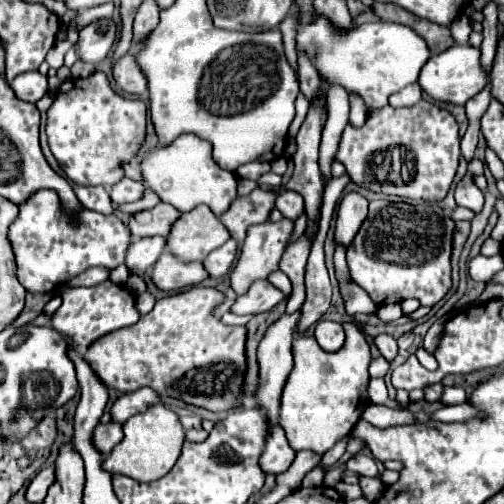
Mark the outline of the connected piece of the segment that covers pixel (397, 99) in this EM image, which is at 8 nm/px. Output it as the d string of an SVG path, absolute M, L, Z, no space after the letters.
M419 84L407 86L405 90L399 90L397 94L393 94L393 98L389 98L389 106L393 108L403 108L403 106L415 106L421 100L421 88Z

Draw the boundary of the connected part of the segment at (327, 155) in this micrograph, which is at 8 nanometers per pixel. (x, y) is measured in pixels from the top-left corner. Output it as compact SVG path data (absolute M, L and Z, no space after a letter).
M333 86L327 90L327 104L329 104L327 122L325 122L323 138L321 138L321 146L319 146L319 168L321 168L321 176L325 182L331 180L331 164L335 162L341 132L347 126L349 98L341 90L341 86Z

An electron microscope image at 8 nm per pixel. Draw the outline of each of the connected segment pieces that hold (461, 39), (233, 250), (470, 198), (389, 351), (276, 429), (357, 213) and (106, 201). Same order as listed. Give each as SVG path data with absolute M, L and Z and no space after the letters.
M461 14L461 18L457 18L457 22L453 22L453 26L451 26L451 36L457 44L467 44L469 34L471 34L471 28L469 28L467 16Z
M227 240L221 248L213 250L205 260L203 260L203 266L207 270L207 274L211 278L221 278L229 272L233 260L235 260L235 254L237 254L237 242L233 240Z
M471 160L467 174L455 188L455 200L457 206L465 206L473 212L479 212L483 208L483 192L475 184L475 174L483 174L484 163L479 160Z
M379 334L373 342L375 342L375 346L379 348L379 352L383 354L383 358L389 360L389 362L391 362L391 360L397 356L397 352L399 352L397 340L395 340L393 336L389 336L389 334Z
M273 422L273 430L269 432L265 450L261 454L261 468L267 474L281 474L291 466L293 460L295 452L285 438L285 430L279 426L279 422Z
M347 192L339 200L335 240L349 246L349 242L357 234L361 222L365 220L365 214L367 214L367 200L359 192Z
M73 184L73 192L75 192L75 196L79 198L79 202L85 208L101 212L101 214L111 214L113 212L113 204L111 204L107 188L103 188L103 186L77 186L77 184Z

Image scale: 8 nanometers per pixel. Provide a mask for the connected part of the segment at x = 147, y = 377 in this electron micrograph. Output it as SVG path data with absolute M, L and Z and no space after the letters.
M195 286L187 292L165 296L157 300L153 310L141 316L137 324L109 332L105 338L93 342L93 346L85 352L85 360L93 364L95 374L105 382L105 386L113 386L121 392L133 392L137 388L149 386L157 394L171 396L211 412L227 412L231 408L239 408L243 406L245 398L243 384L247 374L247 326L227 326L221 322L221 318L213 316L213 310L223 300L223 292L205 286Z

